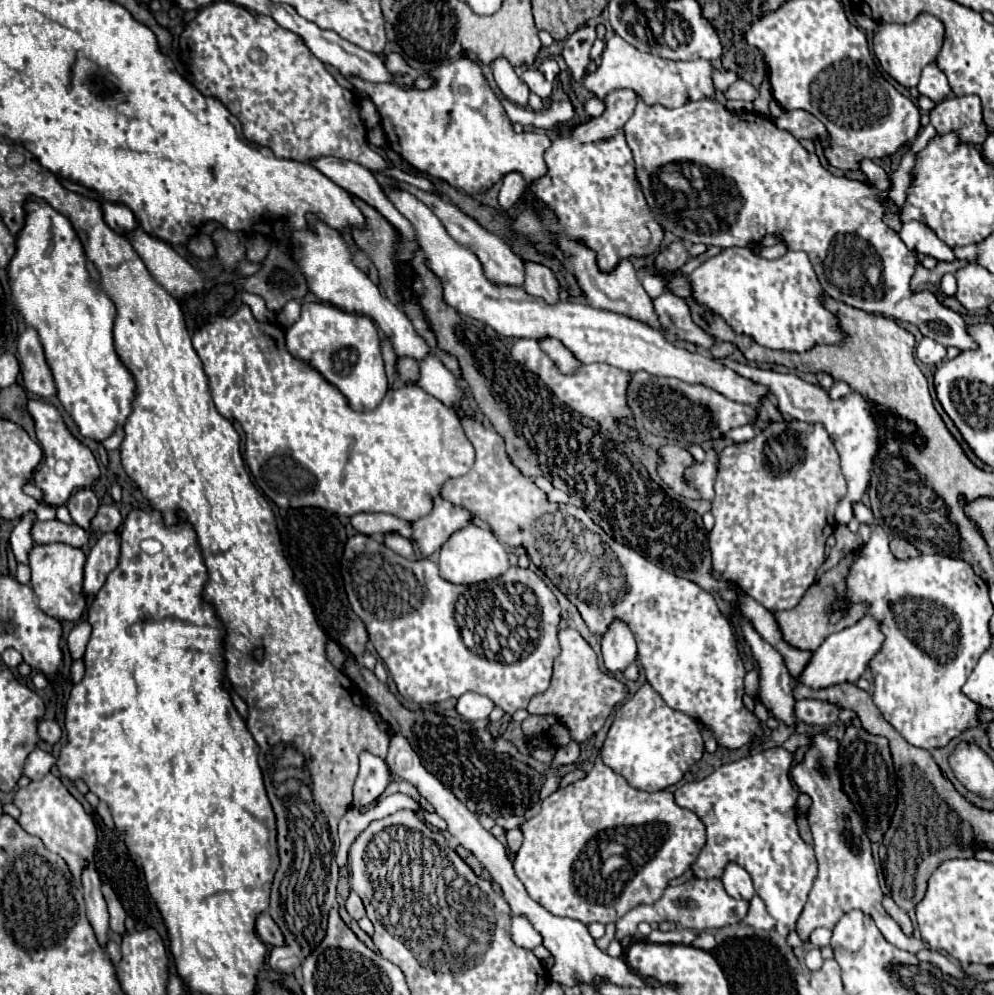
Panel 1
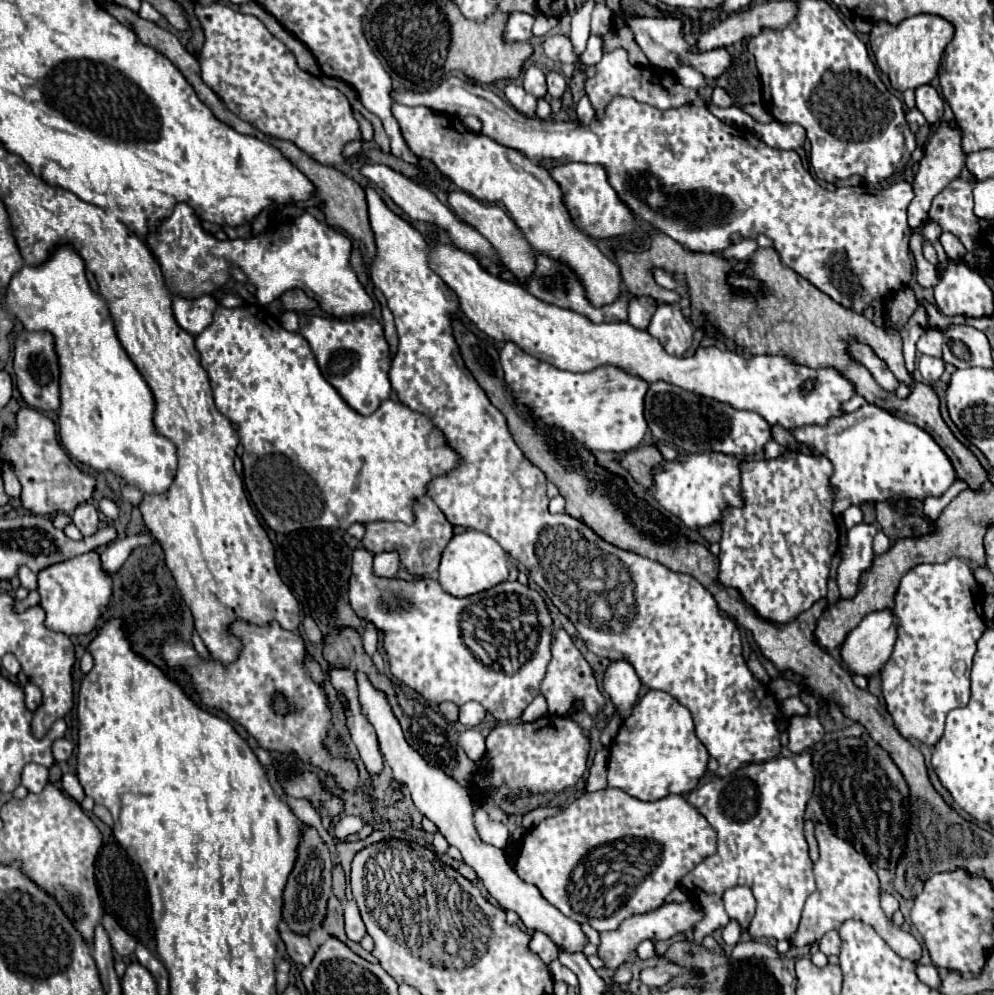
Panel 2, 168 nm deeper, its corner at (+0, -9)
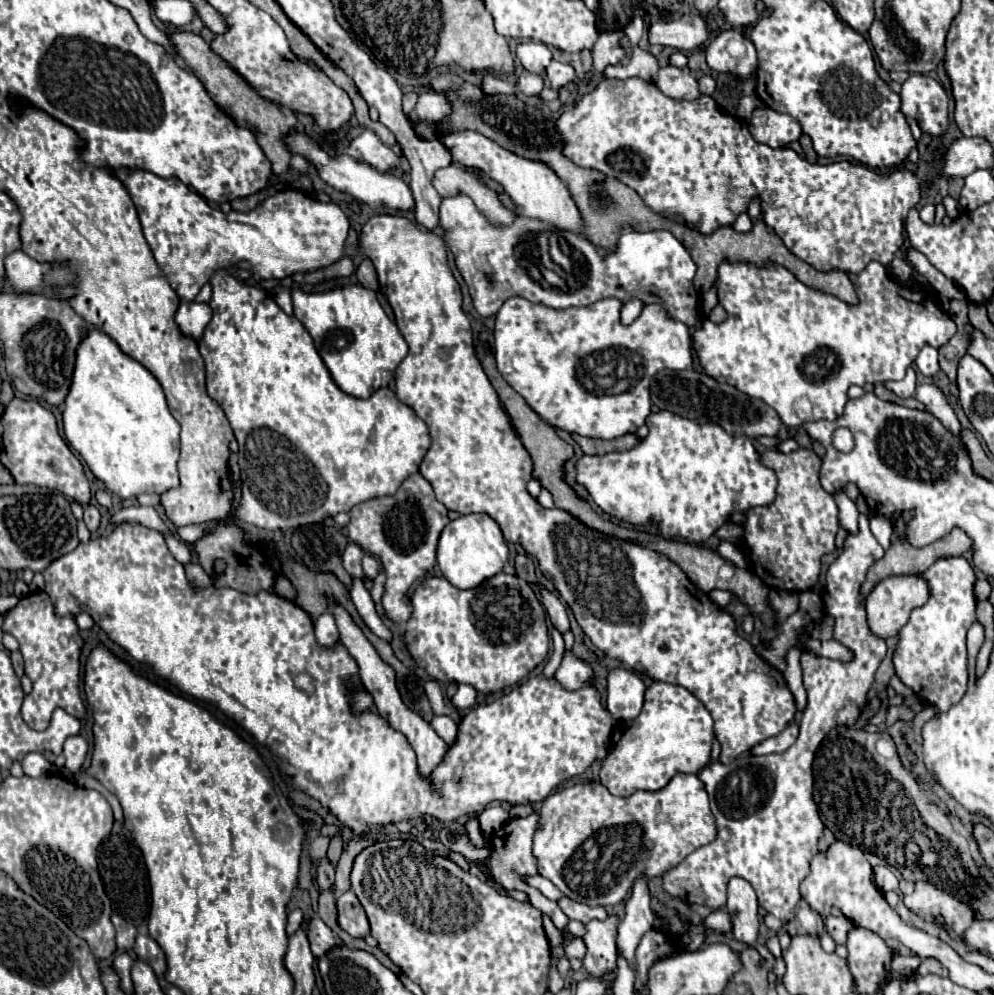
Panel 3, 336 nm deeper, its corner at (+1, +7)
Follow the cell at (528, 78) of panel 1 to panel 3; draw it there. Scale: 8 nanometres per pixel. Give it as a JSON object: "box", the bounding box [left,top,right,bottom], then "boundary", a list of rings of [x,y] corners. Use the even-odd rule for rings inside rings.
{"box":[516,42,552,74],"boundary":[[[540,42],[518,44],[516,46],[516,56],[522,62],[522,66],[528,72],[534,72],[534,74],[544,74],[548,64],[550,64],[550,60],[552,60],[552,54],[550,54],[548,46],[540,44]]]}

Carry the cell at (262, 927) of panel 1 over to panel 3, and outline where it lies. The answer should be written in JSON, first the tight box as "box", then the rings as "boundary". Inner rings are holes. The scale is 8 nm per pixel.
{"box":[308,916,344,958],"boundary":[[[320,916],[310,918],[308,930],[310,930],[310,934],[308,934],[308,938],[310,938],[310,948],[312,948],[312,952],[314,952],[316,958],[320,958],[320,956],[328,954],[330,950],[334,950],[336,946],[342,946],[342,944],[344,944],[344,942],[320,920]]]}

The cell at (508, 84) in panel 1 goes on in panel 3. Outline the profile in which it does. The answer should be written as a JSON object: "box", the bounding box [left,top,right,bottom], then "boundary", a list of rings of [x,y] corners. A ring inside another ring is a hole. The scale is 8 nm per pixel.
{"box":[516,70,544,96],"boundary":[[[526,70],[516,80],[516,90],[522,92],[522,94],[526,94],[526,96],[538,96],[542,92],[542,88],[544,88],[542,76],[526,72]]]}

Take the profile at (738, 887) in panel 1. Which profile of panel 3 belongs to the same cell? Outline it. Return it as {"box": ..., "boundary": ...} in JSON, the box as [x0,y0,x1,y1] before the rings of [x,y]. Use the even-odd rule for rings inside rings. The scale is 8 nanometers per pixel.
{"box":[728,878,773,960],"boundary":[[[732,878],[728,882],[728,914],[732,918],[732,932],[736,940],[757,949],[766,960],[773,956],[766,947],[757,942],[758,936],[758,902],[754,888],[744,878]]]}

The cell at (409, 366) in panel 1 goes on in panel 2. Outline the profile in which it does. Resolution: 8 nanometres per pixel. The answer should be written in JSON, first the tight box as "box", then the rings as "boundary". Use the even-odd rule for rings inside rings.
{"box":[365,186,781,776],"boundary":[[[369,186],[365,188],[365,194],[371,228],[377,242],[371,278],[385,294],[399,334],[399,350],[389,370],[391,388],[405,406],[429,416],[433,424],[443,430],[449,446],[453,446],[463,458],[461,468],[457,468],[453,474],[439,476],[429,484],[427,496],[435,500],[453,526],[465,526],[489,534],[511,558],[519,560],[529,570],[529,576],[559,608],[559,612],[563,612],[575,624],[581,640],[593,654],[605,656],[609,660],[629,660],[635,666],[639,680],[647,688],[663,690],[681,706],[689,708],[697,738],[719,762],[719,776],[731,774],[749,762],[765,762],[775,758],[781,750],[779,730],[775,724],[775,720],[781,716],[781,710],[775,698],[765,700],[765,686],[757,682],[747,668],[741,656],[741,638],[735,622],[729,616],[719,614],[711,592],[693,576],[671,572],[659,562],[607,544],[581,520],[575,520],[567,514],[551,514],[547,510],[549,498],[545,492],[545,474],[535,468],[517,448],[507,430],[503,414],[489,402],[481,386],[463,364],[451,332],[451,314],[457,312],[457,296],[429,268],[425,238],[407,220],[389,210],[377,190]]]}

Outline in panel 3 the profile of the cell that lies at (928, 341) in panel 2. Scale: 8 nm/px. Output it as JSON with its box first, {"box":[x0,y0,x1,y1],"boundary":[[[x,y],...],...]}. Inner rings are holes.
{"box":[694,260,956,430],"boundary":[[[724,260],[718,268],[718,300],[720,304],[724,306],[726,310],[726,320],[722,324],[714,324],[710,320],[704,322],[704,326],[700,330],[696,330],[694,334],[694,348],[698,352],[698,360],[702,364],[702,368],[706,370],[708,376],[712,376],[714,380],[720,380],[720,382],[726,382],[726,384],[732,384],[734,388],[738,388],[740,392],[752,396],[752,398],[758,398],[758,400],[764,400],[768,406],[772,406],[782,422],[786,424],[786,428],[794,430],[794,428],[800,428],[804,422],[816,422],[816,420],[838,420],[844,412],[844,404],[848,402],[848,386],[852,384],[858,384],[858,386],[874,386],[878,382],[886,382],[886,380],[902,380],[904,374],[906,374],[906,368],[910,368],[918,356],[918,352],[924,348],[924,346],[932,346],[932,348],[940,348],[944,344],[948,344],[948,340],[956,334],[956,324],[954,320],[950,318],[950,314],[946,310],[942,310],[942,304],[938,300],[938,294],[932,290],[932,288],[916,288],[916,286],[908,286],[904,282],[900,282],[892,272],[890,268],[886,268],[884,264],[880,262],[870,262],[856,278],[856,296],[858,296],[858,304],[846,304],[842,300],[838,300],[836,296],[828,294],[828,292],[820,292],[820,290],[814,290],[814,288],[808,288],[806,284],[802,284],[790,270],[786,270],[784,266],[778,266],[778,264],[772,264],[768,262],[766,266],[756,266],[752,262],[728,262]]]}

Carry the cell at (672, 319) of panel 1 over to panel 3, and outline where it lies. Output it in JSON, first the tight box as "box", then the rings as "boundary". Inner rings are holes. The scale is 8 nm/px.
{"box":[494,296,692,440],"boundary":[[[520,296],[510,298],[504,302],[504,306],[498,310],[496,314],[496,326],[494,326],[494,348],[496,348],[496,362],[498,362],[498,372],[506,378],[506,382],[528,402],[528,406],[542,418],[546,420],[550,426],[562,428],[566,432],[574,432],[580,436],[588,436],[588,438],[604,438],[604,440],[612,440],[624,434],[632,434],[638,426],[644,424],[644,420],[650,414],[650,378],[664,368],[688,368],[692,366],[692,352],[690,352],[690,334],[688,334],[688,326],[676,320],[670,320],[668,314],[664,312],[664,308],[660,304],[646,304],[642,314],[628,326],[624,326],[620,322],[620,310],[622,302],[618,299],[610,298],[610,300],[600,300],[596,304],[590,304],[586,308],[566,308],[566,310],[554,310],[542,304],[532,304]]]}

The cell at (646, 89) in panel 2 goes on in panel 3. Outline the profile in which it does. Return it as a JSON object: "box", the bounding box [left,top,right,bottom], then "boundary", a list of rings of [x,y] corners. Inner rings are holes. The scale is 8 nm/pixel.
{"box":[592,32,624,72],"boundary":[[[602,32],[600,38],[596,40],[594,48],[592,48],[592,56],[594,56],[594,66],[600,68],[600,72],[608,66],[608,64],[618,64],[624,58],[624,50],[620,48],[620,40],[624,38],[624,32]]]}

